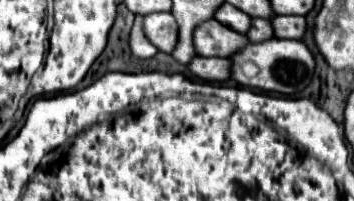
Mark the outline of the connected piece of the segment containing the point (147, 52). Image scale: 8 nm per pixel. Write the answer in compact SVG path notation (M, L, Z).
M137 16L135 18L135 26L131 30L131 38L129 38L129 44L131 44L131 50L135 56L139 58L151 58L157 54L157 48L147 40L147 36L143 34L143 28L141 28L141 18L143 16Z

